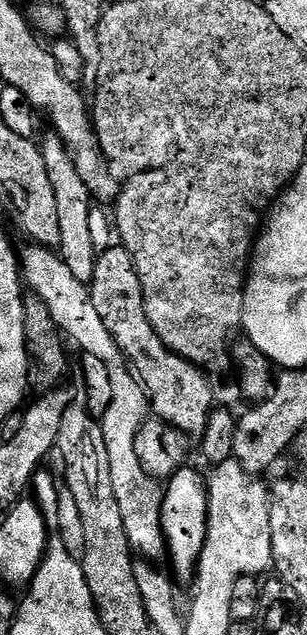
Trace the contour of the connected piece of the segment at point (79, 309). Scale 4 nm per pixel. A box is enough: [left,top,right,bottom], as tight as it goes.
[19,243,167,563]

